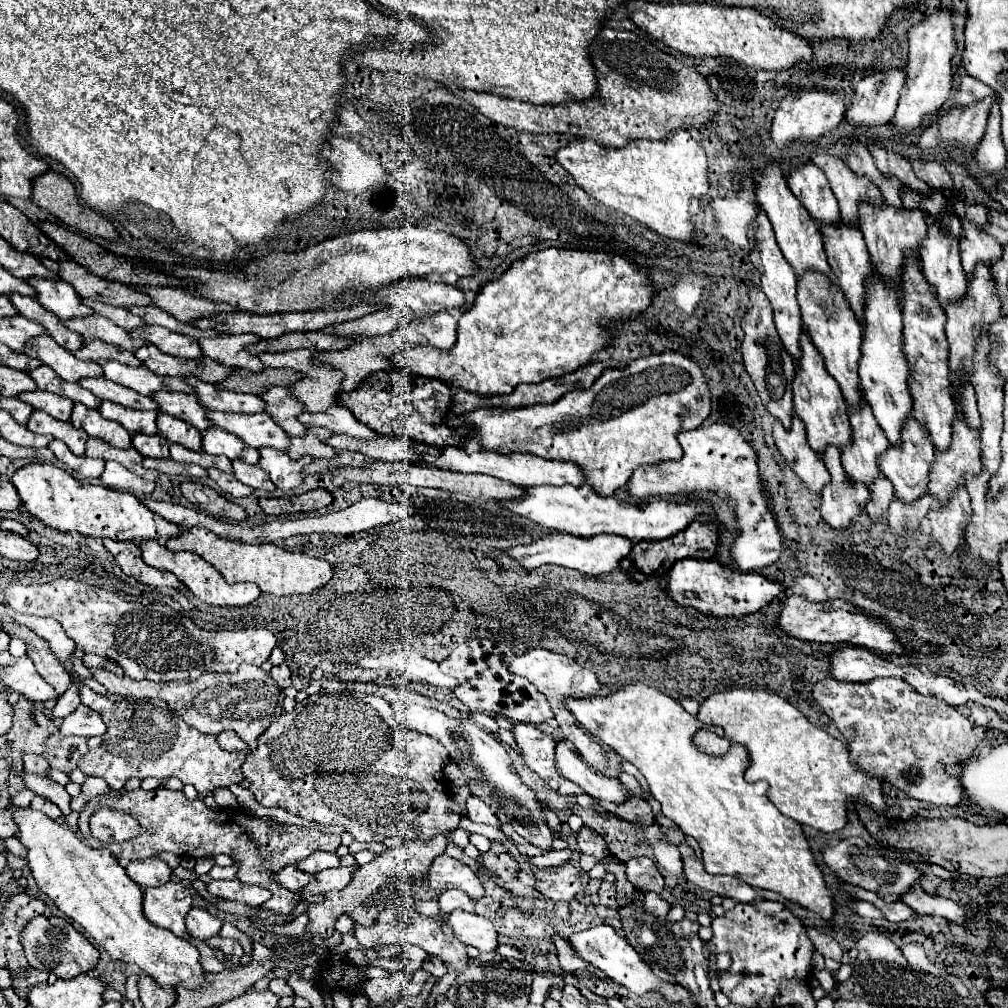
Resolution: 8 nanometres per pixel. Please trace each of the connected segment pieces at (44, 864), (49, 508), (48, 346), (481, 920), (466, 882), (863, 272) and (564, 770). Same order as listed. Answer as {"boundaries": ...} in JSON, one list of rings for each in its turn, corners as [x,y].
{"boundaries":[[[[14,808],[12,814],[20,830],[18,838],[28,848],[26,860],[38,888],[66,916],[80,924],[84,934],[104,948],[112,960],[138,964],[164,988],[174,988],[178,984],[184,988],[198,988],[204,984],[204,968],[198,962],[200,954],[196,946],[144,918],[142,888],[106,848],[96,850],[86,846],[70,828],[50,820],[38,810]]],[[[28,464],[16,470],[12,484],[18,488],[26,512],[46,526],[62,532],[112,540],[168,540],[182,534],[178,524],[150,512],[134,494],[96,484],[84,484],[54,464]]],[[[44,334],[26,344],[26,354],[30,358],[42,360],[42,364],[50,366],[62,380],[78,382],[82,378],[100,378],[104,372],[98,362],[82,362],[72,352],[54,342],[52,336]]],[[[454,910],[448,916],[448,922],[454,928],[454,936],[468,946],[478,948],[480,952],[492,952],[498,946],[498,934],[492,922],[484,916],[470,914],[464,910]]],[[[440,854],[432,866],[430,866],[430,874],[428,874],[428,884],[432,890],[436,892],[444,892],[450,888],[458,888],[464,890],[472,900],[478,900],[484,896],[484,886],[478,880],[478,876],[460,860]]],[[[820,228],[822,238],[824,238],[824,250],[828,256],[828,264],[832,272],[836,274],[836,280],[840,288],[844,290],[852,310],[856,312],[858,320],[862,322],[862,312],[864,312],[864,296],[866,296],[866,280],[872,278],[872,264],[870,264],[870,254],[866,252],[866,242],[860,232],[860,228]]],[[[568,740],[558,742],[558,746],[556,746],[556,764],[558,764],[558,770],[560,770],[562,776],[572,780],[574,784],[584,788],[590,796],[594,796],[598,800],[624,804],[630,796],[634,796],[624,788],[624,784],[620,780],[606,778],[606,776],[598,774],[594,768],[590,768],[580,758],[576,748],[568,744]]]]}

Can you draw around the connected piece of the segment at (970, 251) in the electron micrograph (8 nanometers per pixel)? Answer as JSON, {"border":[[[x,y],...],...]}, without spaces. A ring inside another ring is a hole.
{"border":[[[962,222],[962,238],[960,238],[960,254],[962,266],[966,270],[966,278],[972,278],[972,270],[978,260],[992,262],[1002,256],[1002,246],[992,236],[986,236],[982,228],[970,222]]]}

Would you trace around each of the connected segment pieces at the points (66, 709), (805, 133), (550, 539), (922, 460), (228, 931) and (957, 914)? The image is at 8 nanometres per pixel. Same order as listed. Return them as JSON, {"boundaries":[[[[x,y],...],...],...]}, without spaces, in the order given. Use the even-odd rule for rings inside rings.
{"boundaries":[[[[72,684],[72,686],[66,690],[66,694],[64,694],[64,696],[60,696],[60,700],[58,700],[58,704],[54,706],[52,714],[54,714],[56,718],[64,718],[64,716],[72,714],[78,706],[80,706],[78,686],[76,686],[76,684]]],[[[814,90],[814,92],[800,92],[784,96],[780,108],[776,110],[774,124],[772,124],[772,138],[778,146],[786,146],[792,140],[818,140],[834,130],[844,120],[844,100],[840,92],[834,90]]],[[[554,532],[550,536],[544,536],[540,540],[534,540],[528,546],[514,546],[510,548],[510,556],[514,556],[524,568],[538,568],[544,564],[558,564],[564,568],[578,570],[582,574],[600,576],[614,572],[620,566],[620,560],[626,558],[632,550],[632,540],[626,540],[616,534],[598,534],[594,538],[578,538],[572,534]]],[[[910,416],[910,420],[906,420],[906,428],[902,428],[902,448],[888,448],[878,458],[878,466],[880,472],[894,484],[896,496],[902,502],[912,502],[920,498],[928,488],[928,470],[932,460],[934,460],[934,446],[930,444],[930,440],[926,440],[926,432],[918,428],[918,420]]],[[[224,922],[219,932],[219,936],[238,940],[240,944],[242,944],[246,954],[251,954],[253,951],[252,941],[230,922]]],[[[916,888],[916,892],[914,890],[906,892],[902,896],[902,902],[908,904],[920,916],[942,916],[942,918],[956,922],[956,924],[966,922],[964,908],[958,906],[954,900],[948,900],[948,898],[942,898],[942,896],[936,896],[936,894],[928,894],[920,888]]]]}

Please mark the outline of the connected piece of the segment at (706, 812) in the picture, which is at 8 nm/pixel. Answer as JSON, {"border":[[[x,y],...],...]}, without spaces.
{"border":[[[646,684],[624,686],[622,690],[608,696],[568,700],[566,708],[574,714],[574,718],[584,730],[588,730],[594,738],[610,746],[614,752],[618,752],[624,760],[628,760],[642,772],[650,786],[650,792],[662,806],[662,814],[676,822],[686,836],[692,836],[700,844],[706,872],[736,876],[754,888],[764,888],[782,894],[786,900],[816,912],[822,920],[834,918],[834,896],[826,888],[824,874],[816,864],[802,824],[784,816],[770,802],[770,798],[766,796],[764,782],[750,784],[744,780],[746,764],[750,764],[746,748],[733,743],[725,755],[708,756],[692,742],[694,734],[704,728],[704,724],[696,716],[688,714],[676,700]]]}

